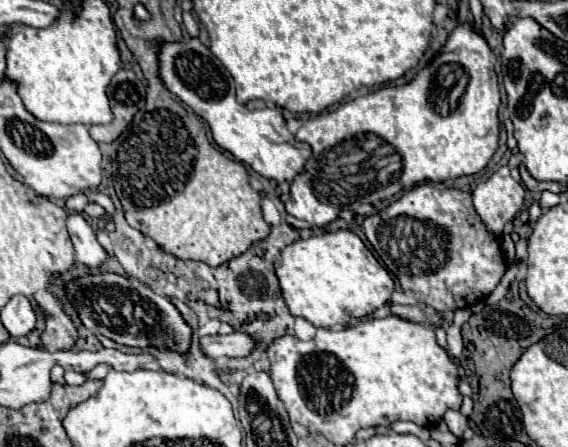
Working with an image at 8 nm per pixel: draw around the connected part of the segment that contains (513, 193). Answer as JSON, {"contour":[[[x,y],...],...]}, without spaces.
{"contour":[[[502,166],[474,188],[472,202],[486,228],[494,236],[500,236],[504,226],[518,216],[524,204],[524,188],[510,176],[508,166]]]}

